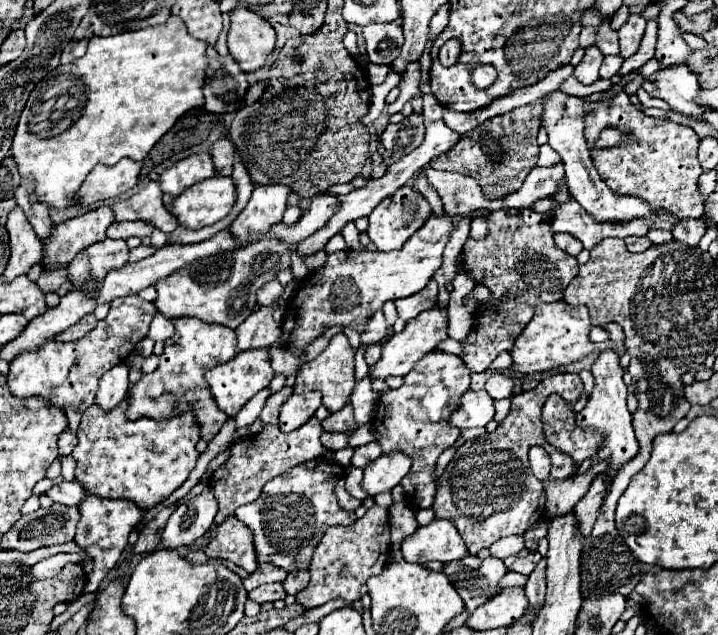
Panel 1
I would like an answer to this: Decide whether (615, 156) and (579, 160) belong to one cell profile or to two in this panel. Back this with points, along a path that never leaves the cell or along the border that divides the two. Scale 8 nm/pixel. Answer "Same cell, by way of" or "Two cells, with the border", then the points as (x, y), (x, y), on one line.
Two cells, with the border (594, 104), (585, 120), (584, 135), (587, 139), (590, 157), (595, 168), (599, 171), (605, 184), (615, 194), (619, 196), (634, 196), (646, 202)

